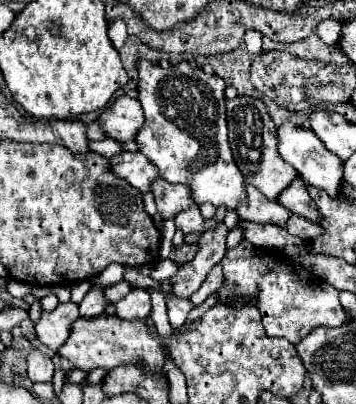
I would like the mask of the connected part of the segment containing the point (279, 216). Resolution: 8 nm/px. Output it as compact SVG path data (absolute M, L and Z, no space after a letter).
M247 185L247 195L249 195L249 201L237 207L237 215L245 221L255 221L255 223L261 223L261 225L271 223L271 225L285 227L289 217L293 215L281 203L265 199L263 193L259 193L253 185Z

